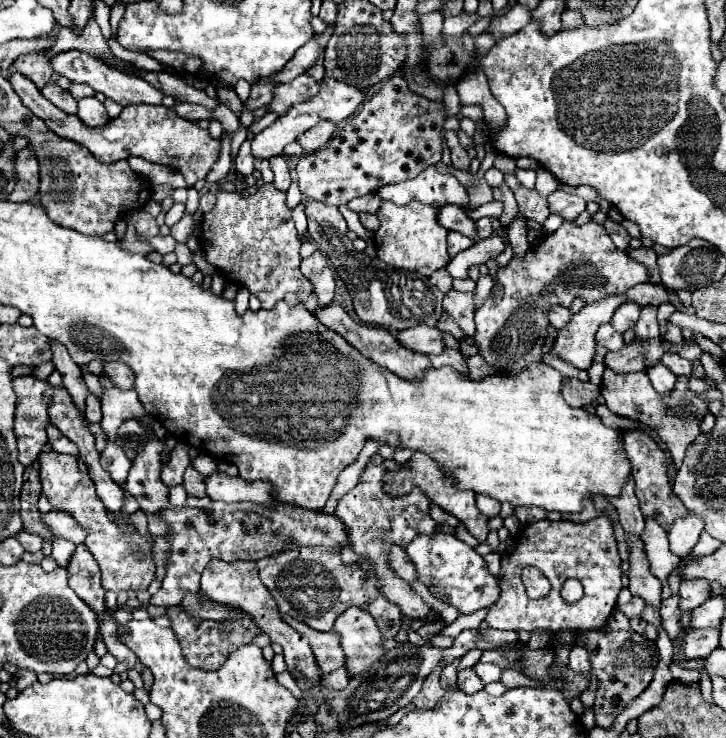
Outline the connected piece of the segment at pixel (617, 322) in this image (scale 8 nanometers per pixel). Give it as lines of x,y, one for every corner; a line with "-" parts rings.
628,302
628,304
622,304
620,308
616,308
616,312
614,312
610,322
618,332
624,334
628,328
634,328
634,324
638,320
638,314
640,314
640,306

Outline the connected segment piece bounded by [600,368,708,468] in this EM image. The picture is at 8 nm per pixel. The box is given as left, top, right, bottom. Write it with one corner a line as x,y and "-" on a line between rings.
606,368
600,390
602,390
602,396
604,396
610,412
630,418
630,420
638,420
638,422
654,428
654,432
660,436
660,440
670,450
674,466
680,468
684,452
694,442
694,438
700,434
700,422
702,422
704,414
708,412
706,400
698,392
692,392
688,388
688,376
678,376
674,390
666,396
658,396
658,392
652,388
645,371
618,374
618,372
610,372
610,368

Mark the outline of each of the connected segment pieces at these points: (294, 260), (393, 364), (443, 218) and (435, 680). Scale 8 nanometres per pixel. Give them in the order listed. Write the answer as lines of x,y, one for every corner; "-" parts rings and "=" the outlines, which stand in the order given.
262,184
256,194
248,198
240,198
232,192
218,192
216,206
202,216
200,222
200,248
208,264
216,266
216,270
232,284
246,286
252,294
256,294
262,302
262,308
274,308
286,294
298,294
300,302
314,312
318,308
316,294
312,292
312,284
300,272
300,238
294,228
292,210
286,206
286,194
274,188
274,184
=
328,304
328,306
324,306
324,308
318,308
318,310
314,312
314,316
316,316
320,322
324,322
326,328
330,328
330,330
338,332
340,336
344,336
344,340
350,342
356,350
360,350
362,356
366,356
366,358
370,358
372,362
376,362
376,364
380,364
380,366
384,366
384,368
388,368
392,374
396,374
396,376
400,376
400,378
404,378
404,380
420,382
422,376
424,376
424,372
430,368
428,356
416,354
416,352
412,352
412,350
400,346
400,342
396,340
396,336
394,336
390,330
386,330
386,328
368,326
368,324
362,324
362,322
352,320
350,314
348,314
342,306
338,306
338,304
=
448,204
448,206
442,206
440,208
440,224
446,230
458,230
462,234
468,234
474,242
480,240
476,236
476,222
462,208
456,208
454,204
452,206
=
440,664
440,668
434,668
432,674
428,676
428,680
424,680
420,694
416,696
416,700
412,700
412,704
406,710
420,710
420,708
432,708
442,696
444,696
444,686
440,682
440,674
444,670
444,664

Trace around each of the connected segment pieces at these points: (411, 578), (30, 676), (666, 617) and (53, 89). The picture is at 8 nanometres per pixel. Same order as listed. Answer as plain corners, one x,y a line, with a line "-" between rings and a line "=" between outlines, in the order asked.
392,546
392,552
390,552
390,566
392,566
392,570
394,570
400,578
404,578
408,584
418,582
416,566
412,566
412,560
408,560
408,554
404,552
404,548
=
19,669
14,677
16,679
16,688
18,691
26,689
28,686
31,686
35,680
37,680
37,674
27,669
=
670,594
670,598
662,600
660,606
660,616
662,616
662,628
668,632
668,636
674,640
678,638
678,634
682,632
678,618
680,618
680,610
678,610
678,594
=
48,84
48,86
44,86
40,92
42,92
54,106
60,108
60,110
68,114
76,114
78,104
70,92
62,90
62,88
56,86
56,84

